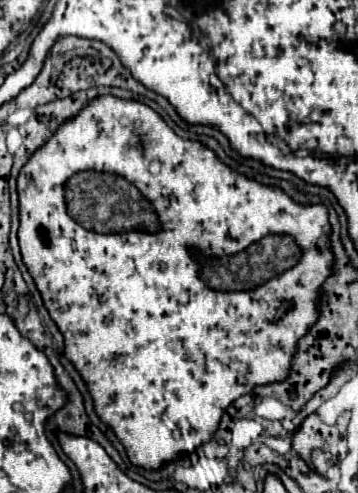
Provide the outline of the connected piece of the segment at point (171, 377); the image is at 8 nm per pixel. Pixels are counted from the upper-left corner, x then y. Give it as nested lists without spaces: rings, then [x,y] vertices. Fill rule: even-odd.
[[[104,94],[104,96],[98,96],[98,100],[92,100],[90,104],[86,104],[86,108],[82,108],[82,112],[78,112],[78,116],[74,116],[74,120],[66,120],[66,124],[60,124],[58,130],[52,134],[52,138],[44,146],[40,146],[30,156],[30,160],[22,166],[20,176],[18,176],[18,198],[20,198],[18,242],[20,242],[22,260],[24,260],[30,276],[36,282],[36,288],[44,300],[46,310],[50,312],[52,320],[58,324],[60,332],[64,334],[64,354],[74,362],[76,370],[88,384],[88,390],[94,398],[94,408],[96,408],[96,414],[100,416],[100,420],[114,430],[118,440],[124,444],[130,462],[134,466],[146,468],[146,470],[160,470],[164,464],[176,460],[180,454],[190,454],[198,446],[210,442],[220,426],[222,414],[236,398],[250,394],[256,386],[266,386],[266,384],[286,380],[286,376],[290,374],[290,360],[294,360],[294,352],[298,352],[298,340],[302,336],[306,336],[306,332],[314,326],[314,320],[318,320],[318,298],[322,296],[324,282],[334,272],[334,254],[332,254],[328,238],[324,238],[324,234],[332,232],[330,222],[328,222],[328,210],[324,204],[308,204],[308,206],[298,204],[282,188],[260,184],[244,174],[234,172],[230,166],[220,162],[220,158],[208,146],[204,146],[198,140],[180,138],[164,122],[164,118],[160,114],[156,114],[150,106],[136,102],[136,100],[124,100],[124,98]],[[134,130],[140,134],[142,148],[130,146],[130,134]],[[84,170],[111,172],[130,180],[150,200],[158,215],[158,220],[162,220],[162,228],[152,234],[150,232],[126,232],[126,236],[98,236],[96,232],[78,228],[78,223],[67,212],[64,186],[70,176]],[[266,234],[290,234],[304,248],[304,256],[290,272],[284,272],[284,274],[268,280],[266,284],[260,284],[258,288],[244,290],[244,292],[216,292],[206,286],[206,280],[202,280],[202,276],[200,276],[202,264],[198,264],[198,260],[194,260],[192,248],[202,248],[202,252],[214,252],[214,256],[230,256],[240,250],[246,250],[252,242],[256,242],[258,238],[262,238]]]

